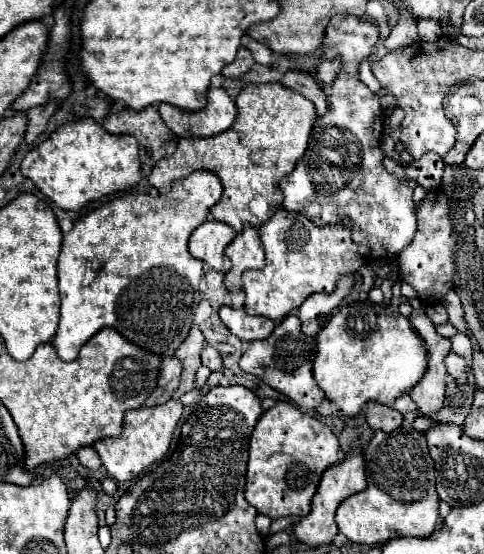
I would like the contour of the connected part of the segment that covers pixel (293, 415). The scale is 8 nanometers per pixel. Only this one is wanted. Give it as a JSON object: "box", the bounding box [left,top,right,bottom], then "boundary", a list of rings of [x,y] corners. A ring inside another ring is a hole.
{"box":[245,402,339,518],"boundary":[[[277,402],[259,418],[249,444],[245,500],[269,518],[305,516],[323,472],[339,462],[339,440],[329,426],[289,402]]]}

